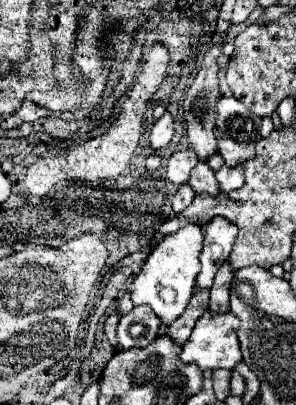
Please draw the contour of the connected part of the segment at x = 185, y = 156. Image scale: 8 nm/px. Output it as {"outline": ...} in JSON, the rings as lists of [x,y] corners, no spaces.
{"outline":[[[180,150],[180,152],[174,152],[168,160],[168,166],[166,166],[166,178],[176,184],[176,186],[182,186],[182,184],[188,184],[188,178],[190,178],[190,172],[192,168],[198,164],[198,158],[196,158],[196,152],[194,150]]]}

